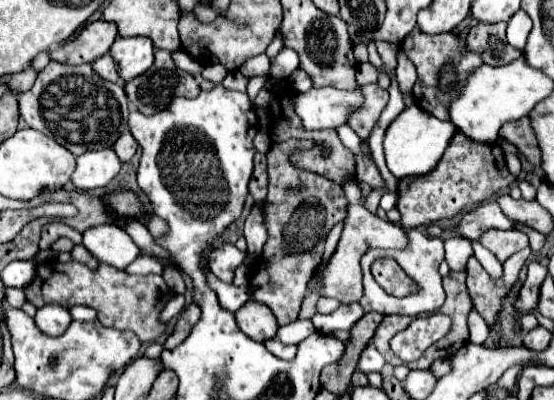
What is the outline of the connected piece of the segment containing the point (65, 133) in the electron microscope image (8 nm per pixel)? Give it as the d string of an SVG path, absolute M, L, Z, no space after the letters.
M52 60L44 70L40 70L34 86L28 92L18 92L16 98L20 106L20 116L26 120L26 124L38 132L44 132L46 136L52 136L52 140L66 146L74 156L80 156L88 150L110 148L128 126L128 100L124 88L114 82L102 80L92 70L92 64L72 66Z

